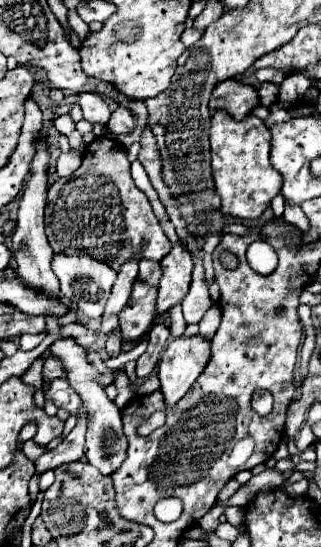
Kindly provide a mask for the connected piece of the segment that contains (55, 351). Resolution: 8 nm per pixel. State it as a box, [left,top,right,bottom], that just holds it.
[49,339,127,475]

